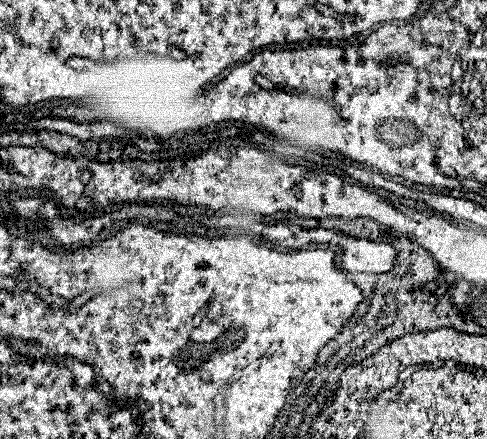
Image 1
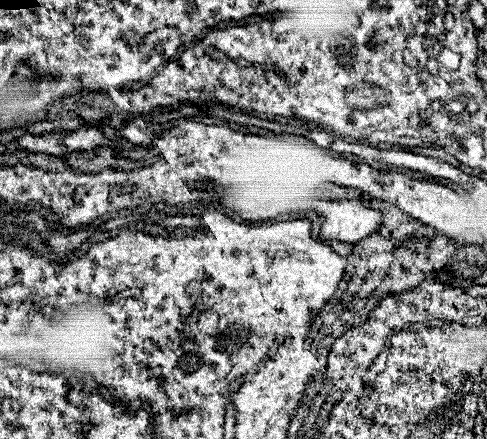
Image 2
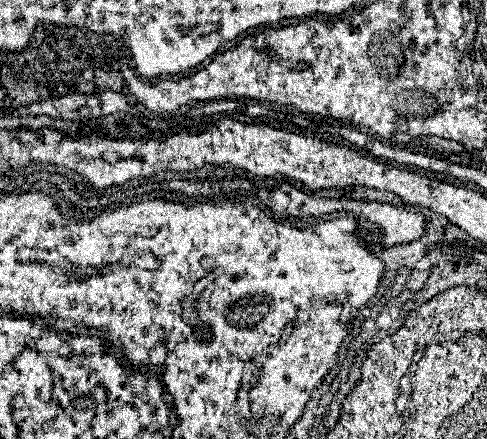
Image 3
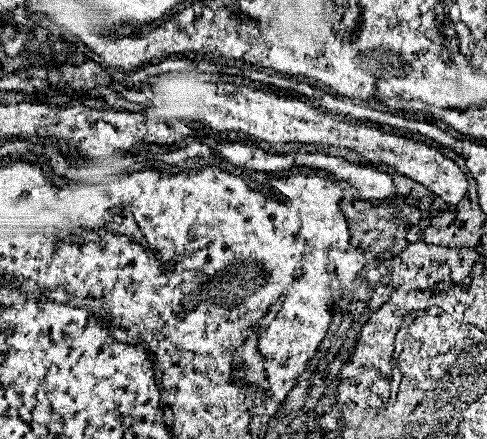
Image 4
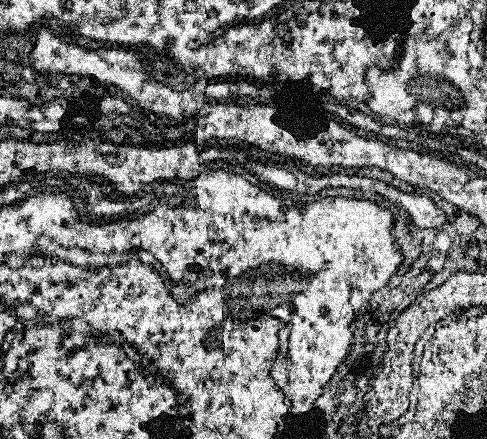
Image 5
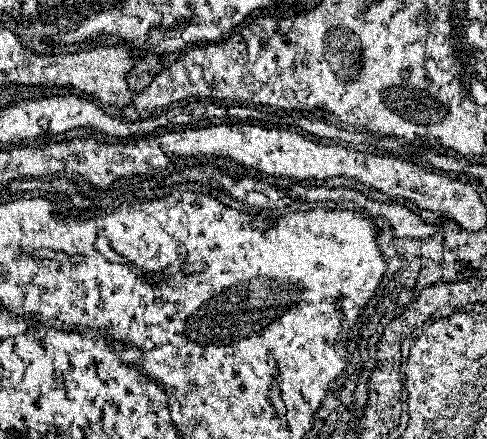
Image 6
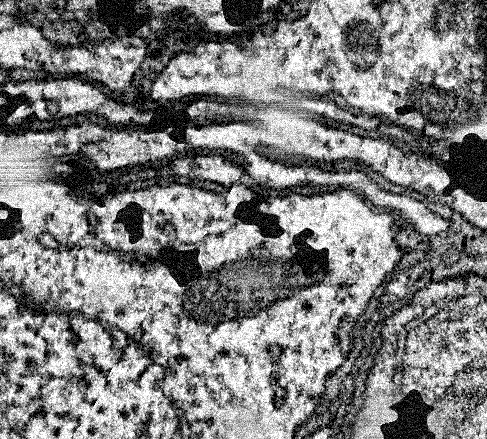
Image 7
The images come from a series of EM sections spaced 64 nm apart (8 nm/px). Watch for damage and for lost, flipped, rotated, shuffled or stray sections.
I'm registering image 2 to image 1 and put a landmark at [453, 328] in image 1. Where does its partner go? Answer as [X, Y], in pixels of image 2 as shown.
[430, 286]

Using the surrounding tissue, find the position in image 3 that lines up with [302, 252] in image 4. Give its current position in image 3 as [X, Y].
[321, 277]

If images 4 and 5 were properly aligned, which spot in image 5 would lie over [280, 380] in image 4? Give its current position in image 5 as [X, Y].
[296, 390]

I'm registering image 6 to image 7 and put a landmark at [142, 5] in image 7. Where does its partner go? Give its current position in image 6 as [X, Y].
[129, 12]

